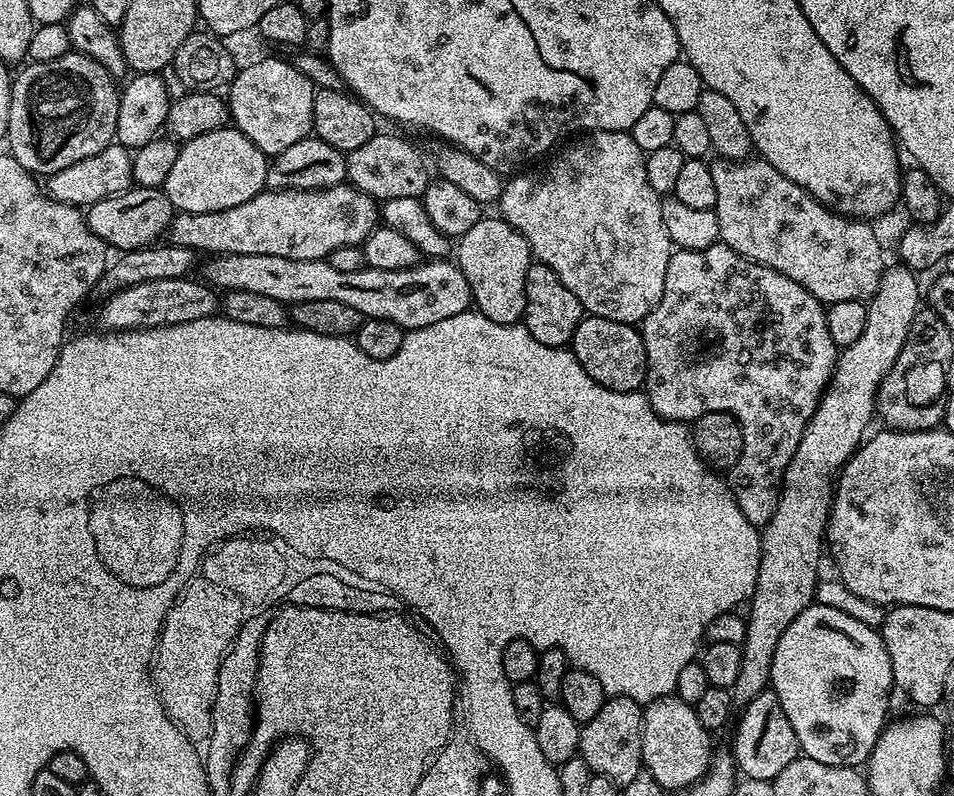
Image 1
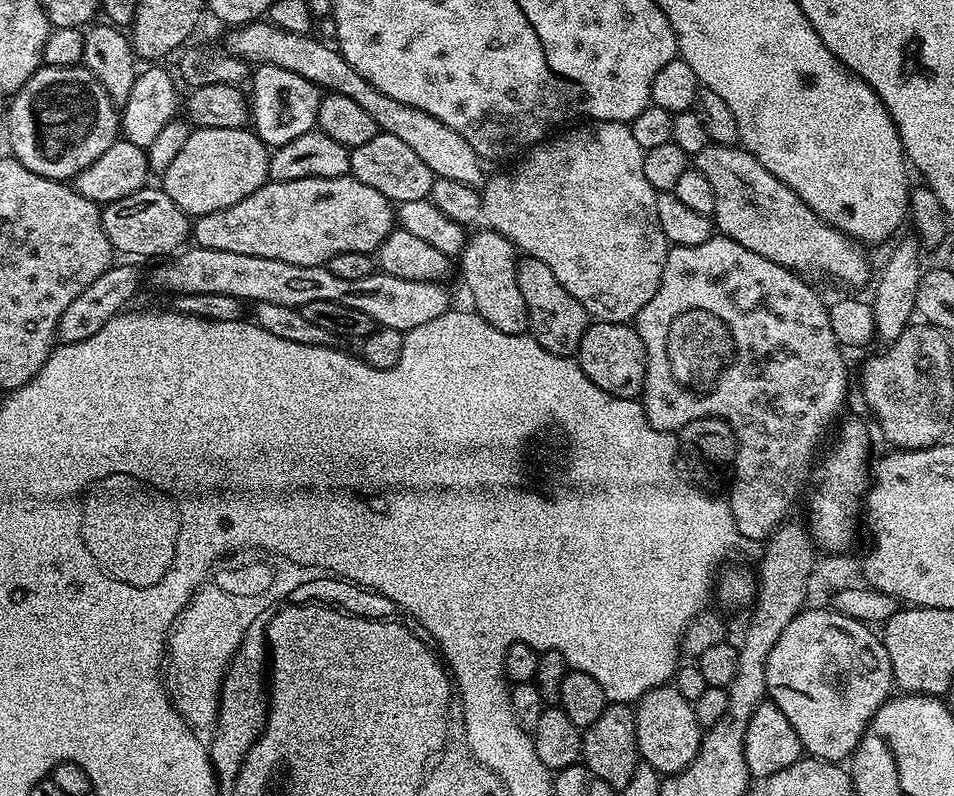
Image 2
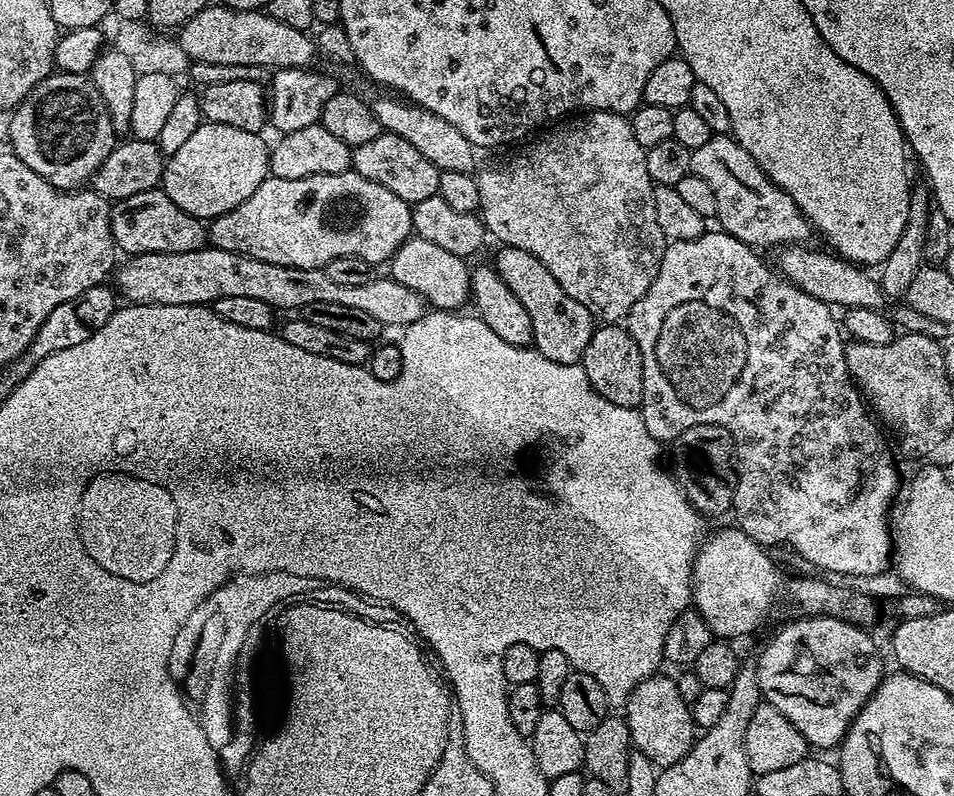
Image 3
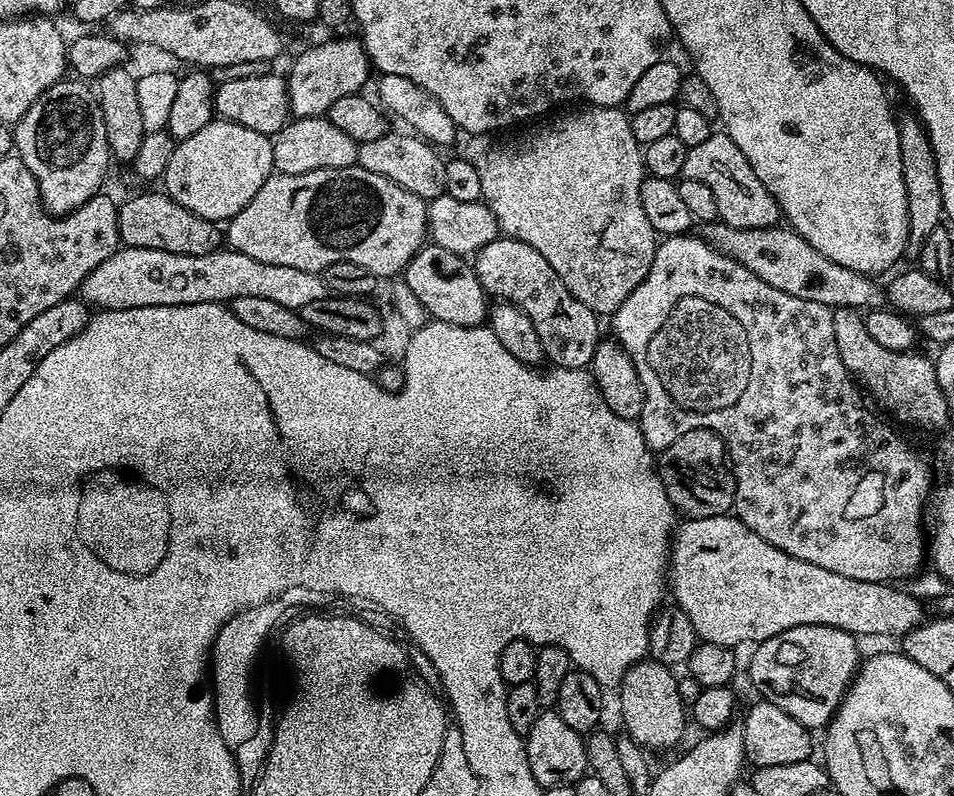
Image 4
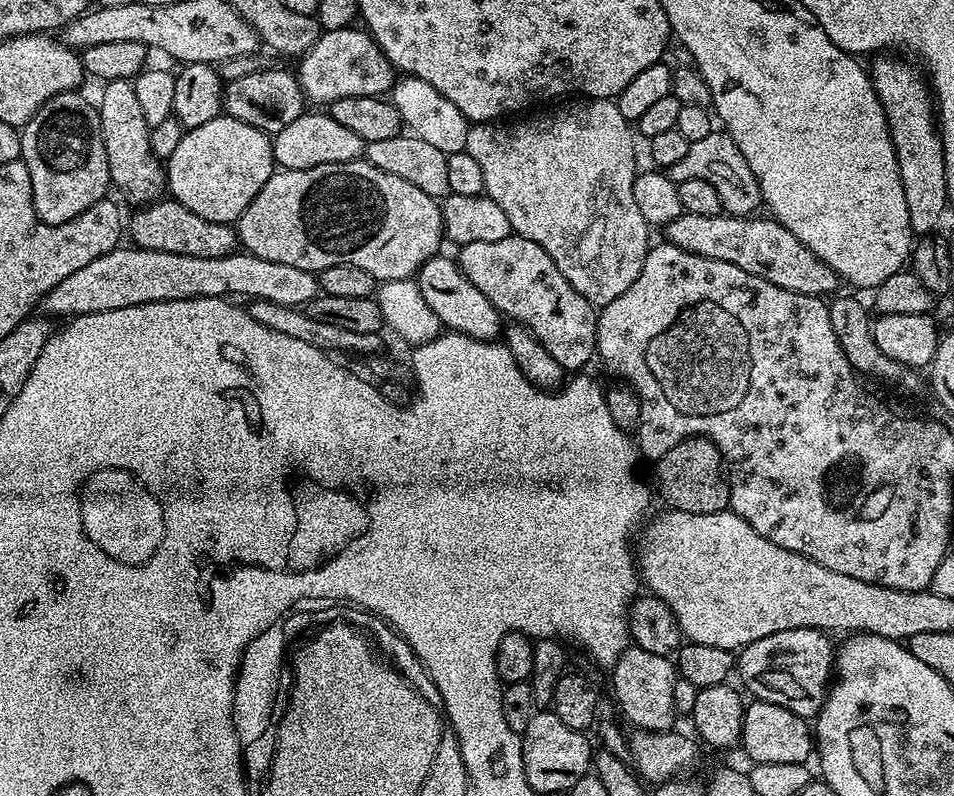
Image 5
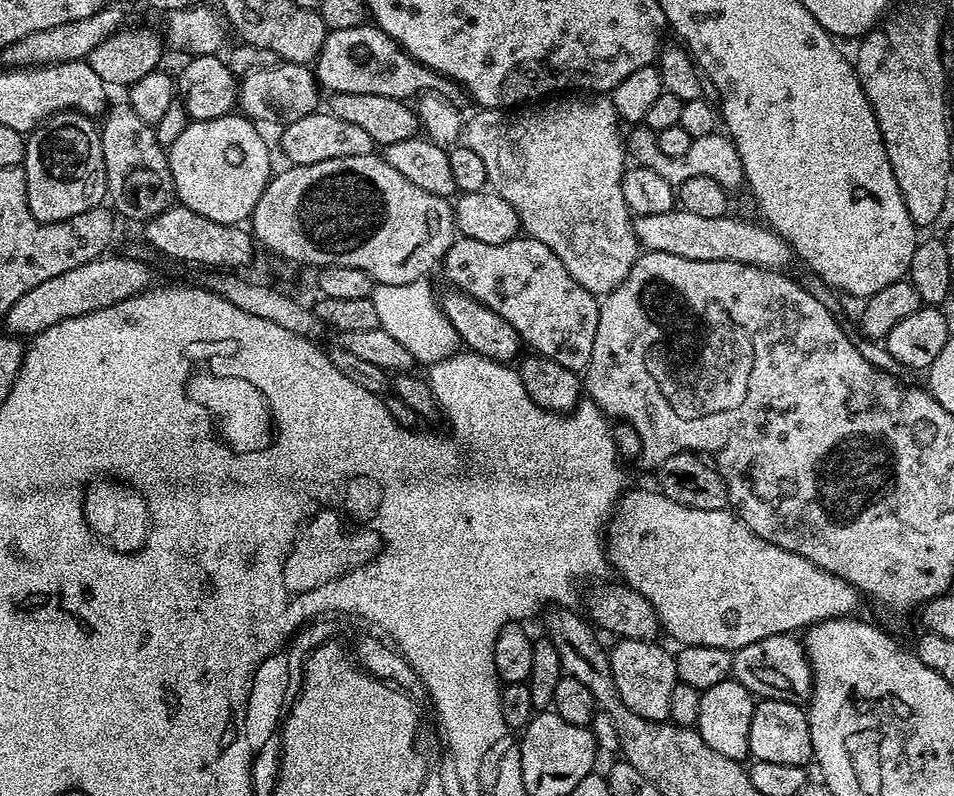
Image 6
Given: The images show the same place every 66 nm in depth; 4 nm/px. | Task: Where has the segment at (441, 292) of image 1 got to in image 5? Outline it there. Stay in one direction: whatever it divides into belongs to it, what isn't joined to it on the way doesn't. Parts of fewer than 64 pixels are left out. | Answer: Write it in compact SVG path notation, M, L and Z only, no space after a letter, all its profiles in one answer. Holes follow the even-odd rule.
M118 246L110 250L110 254L102 254L102 258L94 258L82 270L74 270L70 278L58 282L54 290L44 295L42 308L52 318L75 318L86 314L98 314L106 310L122 310L126 306L142 306L150 302L166 302L167 300L185 300L186 298L202 298L203 296L222 296L240 298L248 296L252 300L278 302L287 308L306 306L318 294L318 280L313 273L298 270L298 266L286 266L286 262L270 262L266 258L258 258L251 254L233 254L222 258L194 258L186 254L170 254L149 248L135 246Z

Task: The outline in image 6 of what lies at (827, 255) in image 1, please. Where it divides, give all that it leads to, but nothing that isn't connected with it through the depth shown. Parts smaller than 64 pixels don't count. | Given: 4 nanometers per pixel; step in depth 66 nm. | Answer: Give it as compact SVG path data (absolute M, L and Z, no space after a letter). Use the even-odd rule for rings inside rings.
M636 126L627 133L626 152L633 165L654 170L654 174L666 178L666 182L670 182L674 186L679 185L685 176L709 176L714 178L714 182L718 182L718 186L722 186L726 190L745 187L742 158L738 158L738 150L732 145L731 139L719 131L706 134L706 138L693 140L690 150L686 150L686 154L681 154L679 158L670 158L666 154L662 154L662 150L658 150L655 132L651 132L649 128L643 126Z

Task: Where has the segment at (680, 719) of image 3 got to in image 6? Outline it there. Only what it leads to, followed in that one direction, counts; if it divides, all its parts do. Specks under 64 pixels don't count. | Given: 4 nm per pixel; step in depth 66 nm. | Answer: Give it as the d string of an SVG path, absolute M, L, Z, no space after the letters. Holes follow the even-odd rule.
M623 638L611 645L608 657L610 666L614 670L614 686L618 686L618 694L634 714L642 714L647 720L667 721L670 714L670 693L678 682L676 679L676 658L675 655L660 645L660 642L649 642L647 640L626 640Z

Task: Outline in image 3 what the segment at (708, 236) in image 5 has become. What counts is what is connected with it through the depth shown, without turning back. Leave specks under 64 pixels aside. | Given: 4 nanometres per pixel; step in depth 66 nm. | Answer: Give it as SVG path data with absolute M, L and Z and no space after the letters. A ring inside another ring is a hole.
M784 246L779 249L780 257L774 261L781 276L788 280L798 290L810 294L810 298L818 298L836 310L849 308L883 309L886 297L879 279L872 276L859 264L843 259L829 251L818 252L812 246Z

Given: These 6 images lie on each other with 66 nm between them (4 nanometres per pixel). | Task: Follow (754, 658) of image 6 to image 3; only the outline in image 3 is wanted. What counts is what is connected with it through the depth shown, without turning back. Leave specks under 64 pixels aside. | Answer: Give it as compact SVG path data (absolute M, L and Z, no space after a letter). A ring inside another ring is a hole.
M806 616L796 618L793 624L788 624L764 649L760 652L760 657L754 660L756 665L756 673L758 674L758 686L760 687L761 697L767 703L773 704L782 714L786 714L788 721L795 726L802 734L802 738L806 738L806 742L813 748L832 748L835 749L840 741L844 738L844 733L848 731L848 727L852 725L852 719L862 710L864 703L874 694L874 690L882 677L885 675L886 667L880 661L880 652L876 649L876 644L867 636L865 629L858 624L851 624L848 620L839 620L833 616Z

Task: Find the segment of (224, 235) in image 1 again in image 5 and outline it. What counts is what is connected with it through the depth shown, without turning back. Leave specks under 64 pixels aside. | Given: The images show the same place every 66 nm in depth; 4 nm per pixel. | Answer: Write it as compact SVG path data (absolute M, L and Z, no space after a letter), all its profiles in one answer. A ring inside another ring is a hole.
M366 158L351 160L350 162L330 162L326 166L314 166L310 170L286 168L273 171L271 178L266 182L266 186L262 186L262 190L258 190L254 202L250 202L250 206L246 206L246 210L240 215L238 221L238 240L245 253L258 258L266 258L270 262L286 262L286 266L298 266L298 270L306 270L313 274L318 274L323 268L330 266L349 264L366 270L366 274L373 276L377 282L407 280L415 277L421 266L431 256L437 255L441 251L440 243L445 243L444 219L440 210L441 205L438 203L437 197L422 194L422 190L418 190L418 186L414 186L411 182L406 182L406 178L394 178L394 174L386 174L386 170L378 170L378 166L374 166Z

